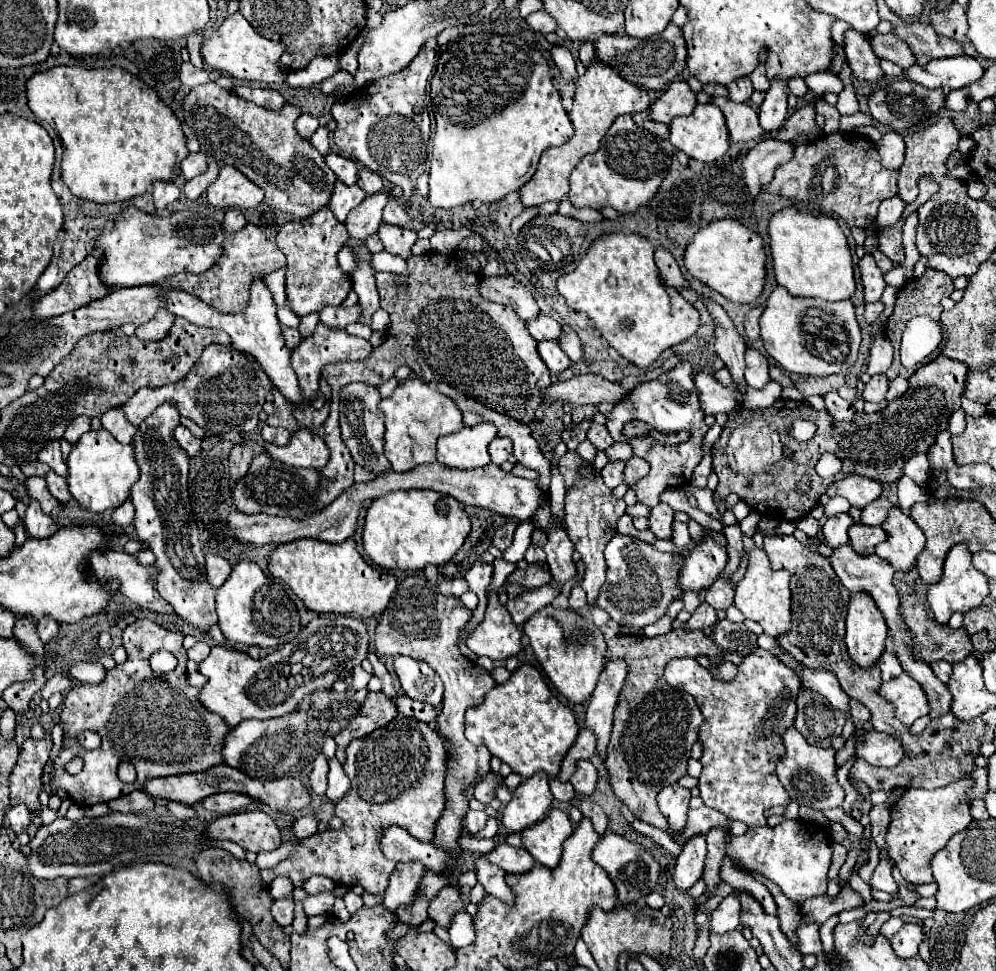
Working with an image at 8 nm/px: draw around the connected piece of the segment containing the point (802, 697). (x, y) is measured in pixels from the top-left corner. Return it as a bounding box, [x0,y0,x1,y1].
[795,688,845,748]

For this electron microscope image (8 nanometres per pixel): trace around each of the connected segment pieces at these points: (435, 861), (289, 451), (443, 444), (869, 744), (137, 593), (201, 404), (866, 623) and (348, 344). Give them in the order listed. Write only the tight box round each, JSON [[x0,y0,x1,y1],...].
[[379,826,447,870],[265,430,329,468],[437,422,497,470],[855,730,903,768],[89,552,173,614],[125,346,271,434],[847,592,887,666],[291,322,373,402]]

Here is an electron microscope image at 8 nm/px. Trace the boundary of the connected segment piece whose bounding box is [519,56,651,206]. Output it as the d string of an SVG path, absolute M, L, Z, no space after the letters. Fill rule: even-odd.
M597 56L587 66L587 72L577 78L575 86L577 86L577 90L575 90L575 98L573 98L573 108L569 112L575 134L571 136L571 140L567 140L567 144L555 146L555 148L551 146L541 154L535 176L519 190L521 202L525 206L539 206L539 204L549 202L549 200L565 198L569 192L571 170L577 166L577 162L585 154L599 150L599 142L605 136L605 132L609 130L609 126L615 122L615 118L625 114L625 112L627 114L643 112L643 110L649 110L649 106L651 106L651 98L649 98L649 92L645 88L639 88L639 86L623 80L617 74L617 70L603 64Z

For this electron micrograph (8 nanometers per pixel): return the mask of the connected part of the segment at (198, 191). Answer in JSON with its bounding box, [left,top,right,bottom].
[183,158,219,200]

